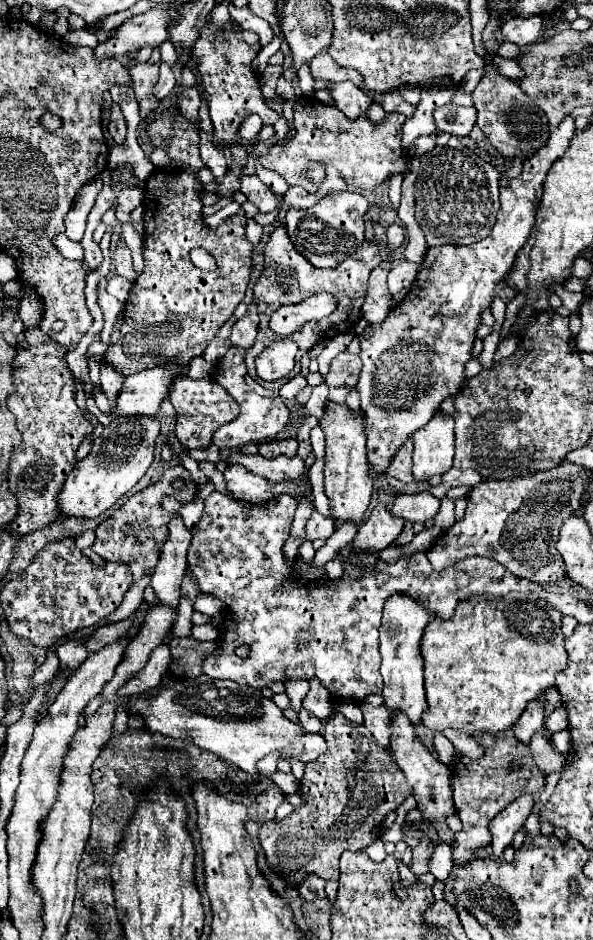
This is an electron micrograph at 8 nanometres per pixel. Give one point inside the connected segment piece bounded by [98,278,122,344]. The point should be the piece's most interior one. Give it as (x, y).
(111, 306)

